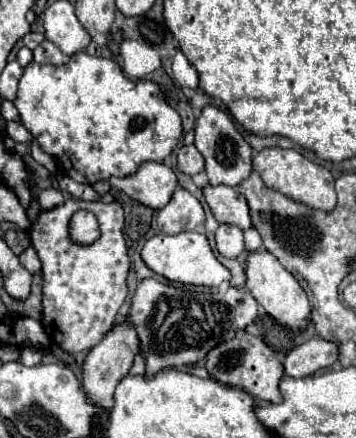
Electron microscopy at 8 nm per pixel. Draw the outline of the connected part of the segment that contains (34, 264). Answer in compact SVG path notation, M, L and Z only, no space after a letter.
M28 247L28 249L20 255L20 263L22 263L30 273L40 273L40 259L38 259L34 247Z

